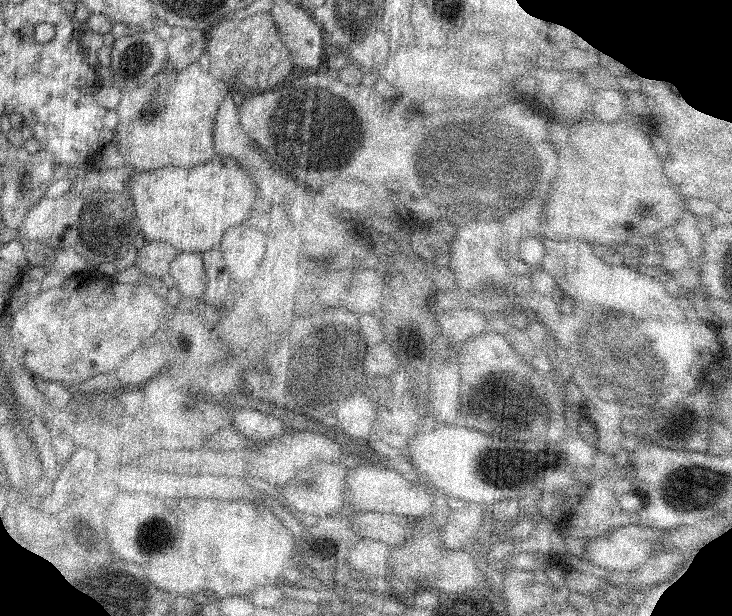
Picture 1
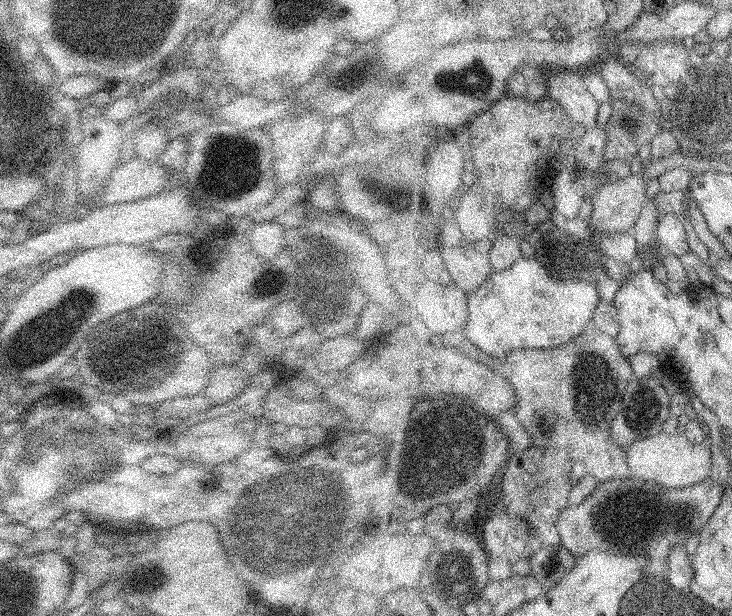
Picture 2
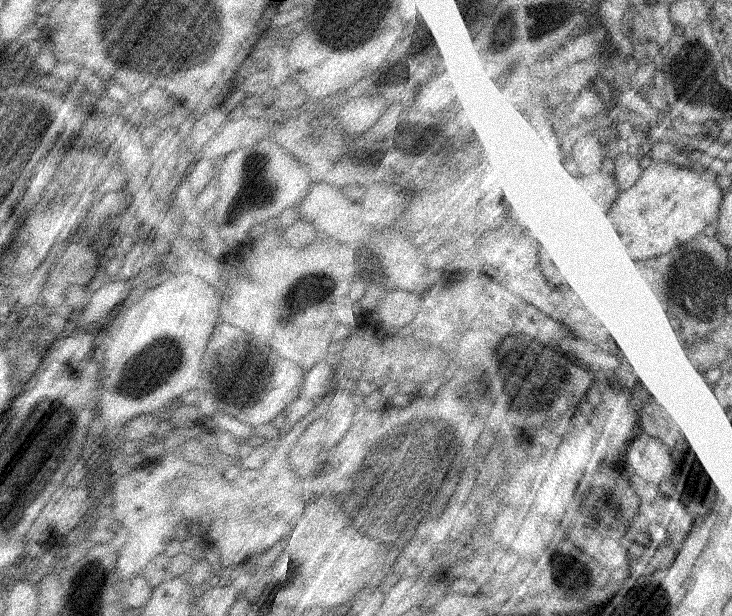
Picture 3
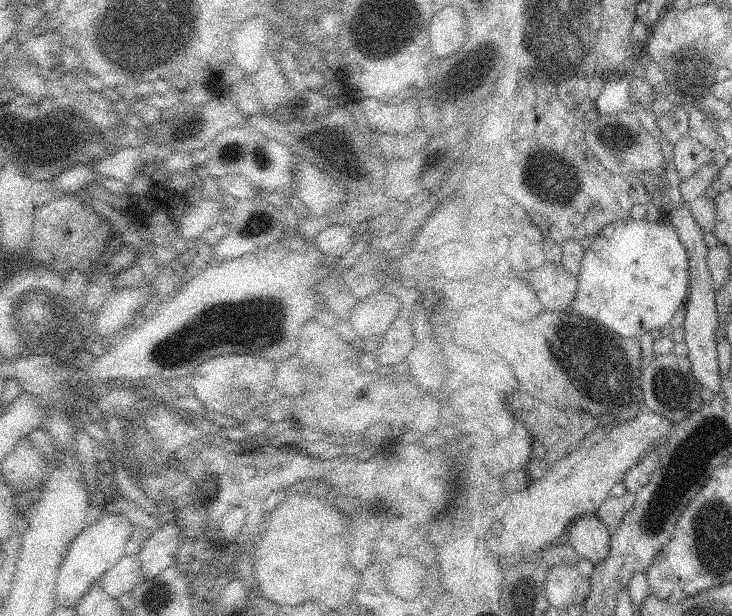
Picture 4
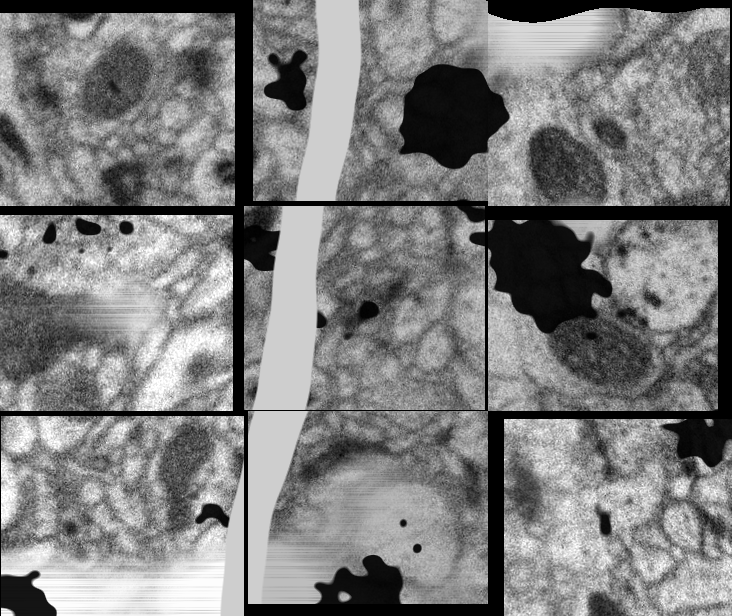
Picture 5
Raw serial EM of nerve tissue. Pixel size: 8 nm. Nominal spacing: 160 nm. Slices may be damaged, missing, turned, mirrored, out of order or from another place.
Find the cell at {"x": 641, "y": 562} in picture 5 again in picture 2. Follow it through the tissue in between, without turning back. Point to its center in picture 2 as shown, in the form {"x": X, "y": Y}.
{"x": 506, "y": 596}

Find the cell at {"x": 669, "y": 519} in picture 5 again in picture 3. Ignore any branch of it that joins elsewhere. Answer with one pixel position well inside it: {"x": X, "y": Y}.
{"x": 652, "y": 459}

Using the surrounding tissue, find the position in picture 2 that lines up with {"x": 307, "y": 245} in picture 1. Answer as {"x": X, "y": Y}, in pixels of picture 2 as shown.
{"x": 397, "y": 354}

